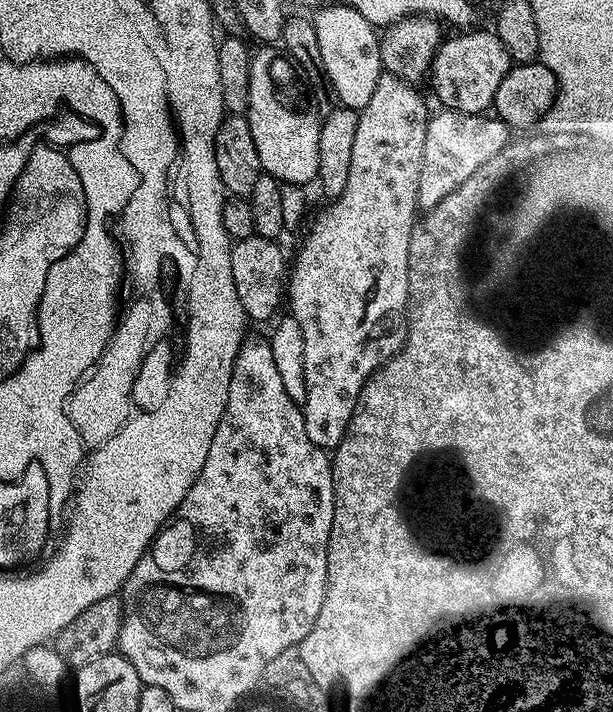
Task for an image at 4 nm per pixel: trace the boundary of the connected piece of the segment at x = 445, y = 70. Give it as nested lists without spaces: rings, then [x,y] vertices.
[[[468,30],[463,34],[452,34],[452,36],[443,41],[436,50],[436,56],[432,59],[430,69],[430,81],[432,80],[432,88],[436,91],[436,96],[441,100],[445,109],[453,112],[465,112],[466,114],[474,114],[475,116],[487,113],[489,109],[496,103],[496,95],[498,94],[498,86],[502,86],[502,78],[506,78],[506,74],[514,66],[514,61],[508,55],[506,46],[500,41],[500,37],[495,31],[476,32],[480,30]]]

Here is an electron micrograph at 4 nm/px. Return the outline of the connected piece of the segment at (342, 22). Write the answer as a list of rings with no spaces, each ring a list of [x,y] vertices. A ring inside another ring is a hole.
[[[346,2],[328,4],[315,9],[314,23],[318,30],[318,46],[322,50],[322,62],[336,91],[337,101],[343,107],[364,108],[374,95],[374,86],[382,74],[380,62],[380,36],[377,29],[356,8]]]

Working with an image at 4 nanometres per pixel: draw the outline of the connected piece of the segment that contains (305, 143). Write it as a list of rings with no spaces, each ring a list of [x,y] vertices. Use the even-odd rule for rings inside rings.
[[[264,56],[251,65],[249,104],[246,113],[254,150],[258,150],[260,167],[280,184],[308,186],[318,177],[318,142],[322,116],[313,101],[294,85],[284,85],[288,72]]]

